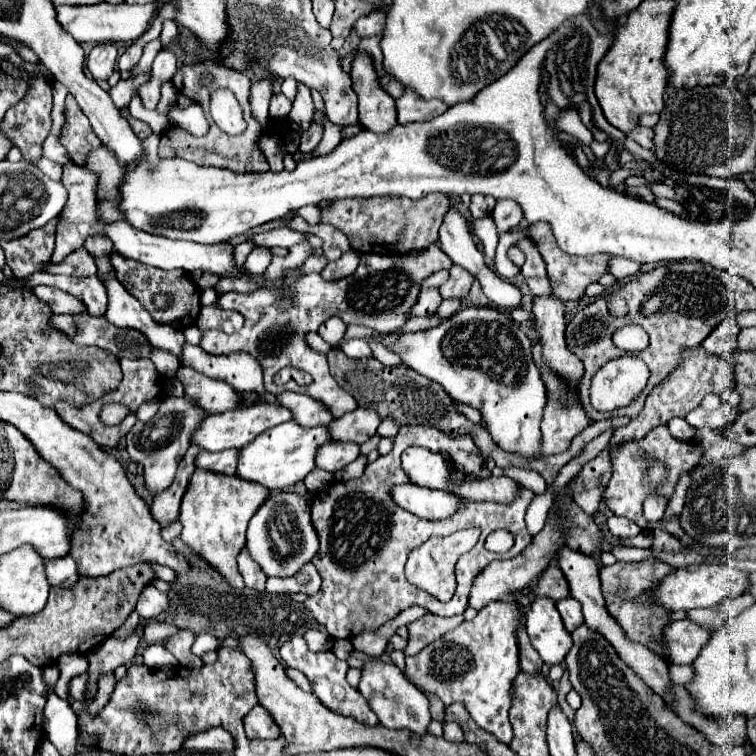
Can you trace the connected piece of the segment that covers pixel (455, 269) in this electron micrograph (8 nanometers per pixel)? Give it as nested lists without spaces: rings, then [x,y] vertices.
[[[451,266],[449,274],[451,274],[449,280],[441,286],[441,296],[443,298],[465,298],[475,278],[459,266]]]

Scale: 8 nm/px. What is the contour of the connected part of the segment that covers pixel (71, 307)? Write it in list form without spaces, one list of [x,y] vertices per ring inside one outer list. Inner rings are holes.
[[[35,286],[33,292],[35,292],[35,296],[39,296],[39,300],[43,300],[45,304],[51,306],[53,314],[79,314],[79,312],[85,312],[85,304],[79,298],[67,294],[59,288]]]

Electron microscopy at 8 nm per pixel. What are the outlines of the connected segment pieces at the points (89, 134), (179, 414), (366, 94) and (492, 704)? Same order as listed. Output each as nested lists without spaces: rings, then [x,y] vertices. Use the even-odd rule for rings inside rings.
[[[69,94],[67,96],[67,126],[65,126],[65,136],[63,136],[63,146],[67,148],[69,158],[75,164],[83,164],[87,154],[99,146],[97,136],[87,120],[87,116],[81,112],[79,104],[75,104],[75,98]]]
[[[167,398],[161,402],[159,412],[149,420],[149,422],[135,422],[135,426],[127,434],[127,452],[131,460],[139,462],[145,466],[145,476],[143,476],[143,486],[147,492],[153,496],[167,490],[171,486],[173,476],[177,472],[179,460],[183,460],[189,444],[191,444],[191,434],[199,426],[201,418],[207,412],[201,410],[191,398]]]
[[[367,54],[353,62],[353,90],[359,96],[359,122],[371,132],[389,132],[397,124],[395,100],[381,90]]]
[[[497,600],[487,604],[479,614],[443,634],[439,640],[427,644],[417,656],[405,656],[405,676],[421,692],[437,696],[445,706],[463,702],[471,718],[479,728],[493,734],[499,742],[509,744],[513,730],[507,718],[511,708],[511,684],[521,672],[517,626],[521,620],[521,606],[515,600]],[[457,646],[461,646],[471,660],[461,662],[457,658]]]

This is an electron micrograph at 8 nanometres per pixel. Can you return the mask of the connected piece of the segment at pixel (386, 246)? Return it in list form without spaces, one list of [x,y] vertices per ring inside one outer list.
[[[431,194],[419,200],[397,198],[397,196],[375,196],[357,198],[351,202],[335,200],[331,208],[323,210],[323,224],[333,224],[337,230],[347,234],[351,246],[357,252],[379,252],[379,254],[407,254],[417,248],[427,248],[437,242],[437,232],[443,216],[449,208],[449,200],[443,194]]]

